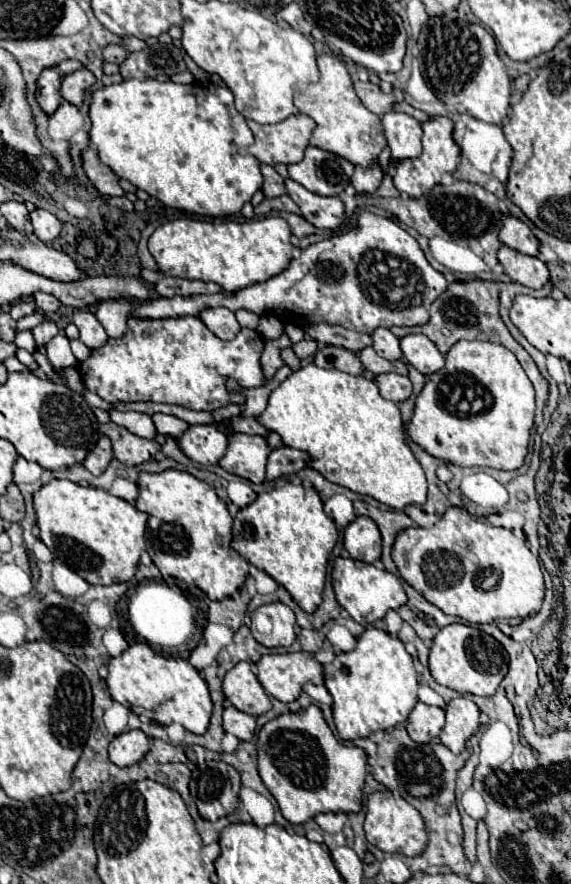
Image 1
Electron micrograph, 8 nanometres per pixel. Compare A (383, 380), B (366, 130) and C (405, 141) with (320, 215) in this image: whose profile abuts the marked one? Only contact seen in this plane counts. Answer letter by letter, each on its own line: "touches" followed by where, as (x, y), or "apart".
A: apart
B: apart
C: apart

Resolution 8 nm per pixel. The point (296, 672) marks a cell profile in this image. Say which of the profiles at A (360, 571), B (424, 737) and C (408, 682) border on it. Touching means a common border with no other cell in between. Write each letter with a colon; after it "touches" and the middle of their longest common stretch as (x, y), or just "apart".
A: apart
B: apart
C: touches (324, 675)

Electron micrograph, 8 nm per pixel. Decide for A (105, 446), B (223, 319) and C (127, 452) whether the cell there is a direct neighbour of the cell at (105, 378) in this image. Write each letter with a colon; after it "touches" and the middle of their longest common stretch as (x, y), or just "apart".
A: apart
B: touches (217, 335)
C: apart

